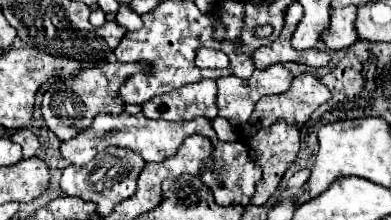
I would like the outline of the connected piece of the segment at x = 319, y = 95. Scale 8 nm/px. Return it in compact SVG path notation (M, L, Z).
M302 72L292 80L292 86L278 96L260 98L252 114L252 126L270 126L276 120L286 120L290 124L304 124L310 114L332 98L326 84L318 80L316 74Z

